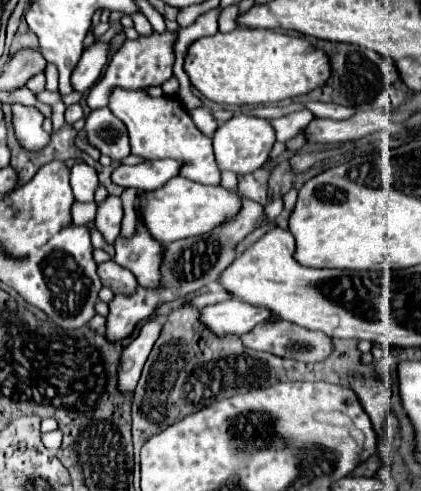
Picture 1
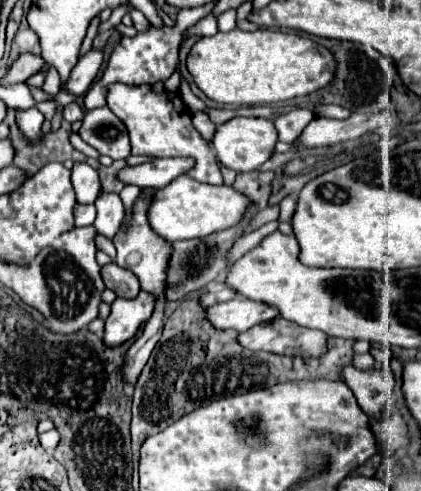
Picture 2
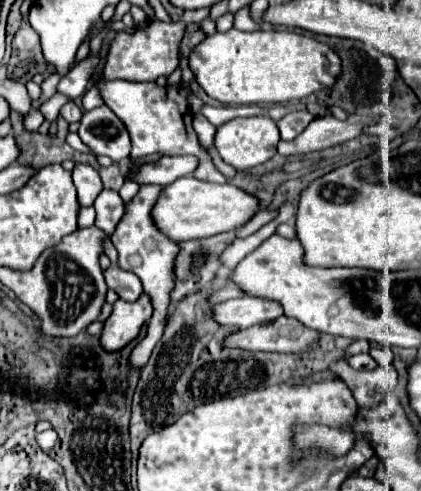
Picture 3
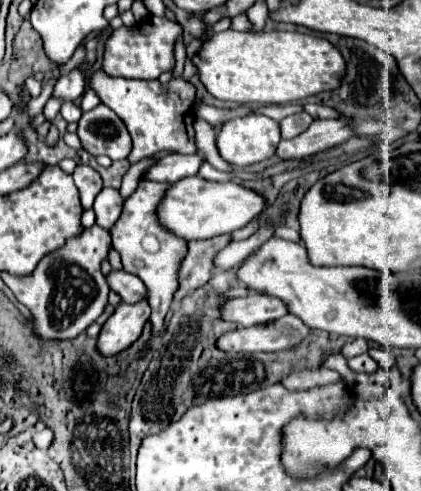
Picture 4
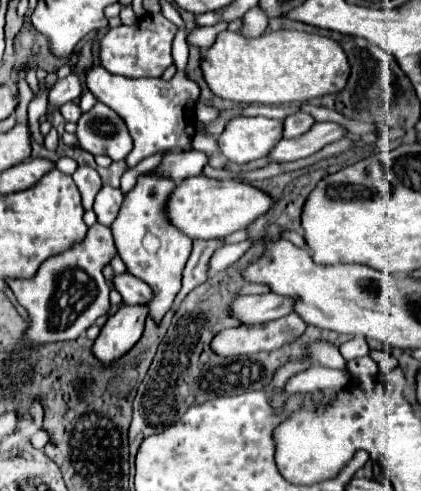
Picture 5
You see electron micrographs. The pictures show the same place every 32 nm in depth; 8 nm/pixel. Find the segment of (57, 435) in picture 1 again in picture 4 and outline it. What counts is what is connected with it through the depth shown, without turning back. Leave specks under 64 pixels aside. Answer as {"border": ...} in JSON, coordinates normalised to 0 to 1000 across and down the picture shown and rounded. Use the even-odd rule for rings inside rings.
{"border":[[[114,872],[95,880],[88,880],[78,888],[78,900],[83,908],[100,916],[112,916],[121,906],[126,894],[128,894],[128,882]]]}

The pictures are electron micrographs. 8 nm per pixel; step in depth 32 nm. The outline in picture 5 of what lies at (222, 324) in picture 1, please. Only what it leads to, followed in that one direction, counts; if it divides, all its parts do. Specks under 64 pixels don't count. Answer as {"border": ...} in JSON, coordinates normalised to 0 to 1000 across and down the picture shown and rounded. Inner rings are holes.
{"border":[[[603,599],[603,603],[565,603],[546,619],[546,644],[570,652],[570,660],[622,660],[641,652],[660,652],[694,635],[694,611],[656,603],[656,599]]]}

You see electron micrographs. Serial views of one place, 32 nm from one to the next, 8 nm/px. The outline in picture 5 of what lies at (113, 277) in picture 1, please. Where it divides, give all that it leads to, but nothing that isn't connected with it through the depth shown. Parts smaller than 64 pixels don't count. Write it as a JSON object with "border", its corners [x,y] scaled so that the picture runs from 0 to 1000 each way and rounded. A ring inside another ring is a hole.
{"border":[[[304,554],[271,558],[266,578],[271,578],[271,591],[290,599],[295,619],[352,619],[361,607],[361,591],[352,587],[352,578],[342,578],[337,570],[328,570]]]}

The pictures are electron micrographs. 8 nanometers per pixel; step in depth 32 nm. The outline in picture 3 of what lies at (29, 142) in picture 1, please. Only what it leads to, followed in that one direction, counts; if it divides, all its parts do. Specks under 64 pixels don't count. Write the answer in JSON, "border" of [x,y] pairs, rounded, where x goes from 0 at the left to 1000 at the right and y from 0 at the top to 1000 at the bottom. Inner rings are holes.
{"border":[[[71,224],[71,228],[62,228],[57,236],[52,236],[57,244],[57,261],[67,265],[67,269],[90,269],[90,261],[95,261],[95,253],[105,248],[105,236],[90,228],[90,224]]]}

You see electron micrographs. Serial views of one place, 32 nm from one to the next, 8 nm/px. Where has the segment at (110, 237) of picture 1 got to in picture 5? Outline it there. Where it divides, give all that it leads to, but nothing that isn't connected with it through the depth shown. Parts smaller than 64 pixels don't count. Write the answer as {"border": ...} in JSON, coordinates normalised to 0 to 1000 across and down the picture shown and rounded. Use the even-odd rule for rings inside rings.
{"border":[[[247,379],[223,411],[223,432],[233,440],[233,456],[242,460],[266,460],[266,452],[276,448],[280,432],[285,432],[285,415],[290,415],[295,399],[280,383],[266,379]]]}

